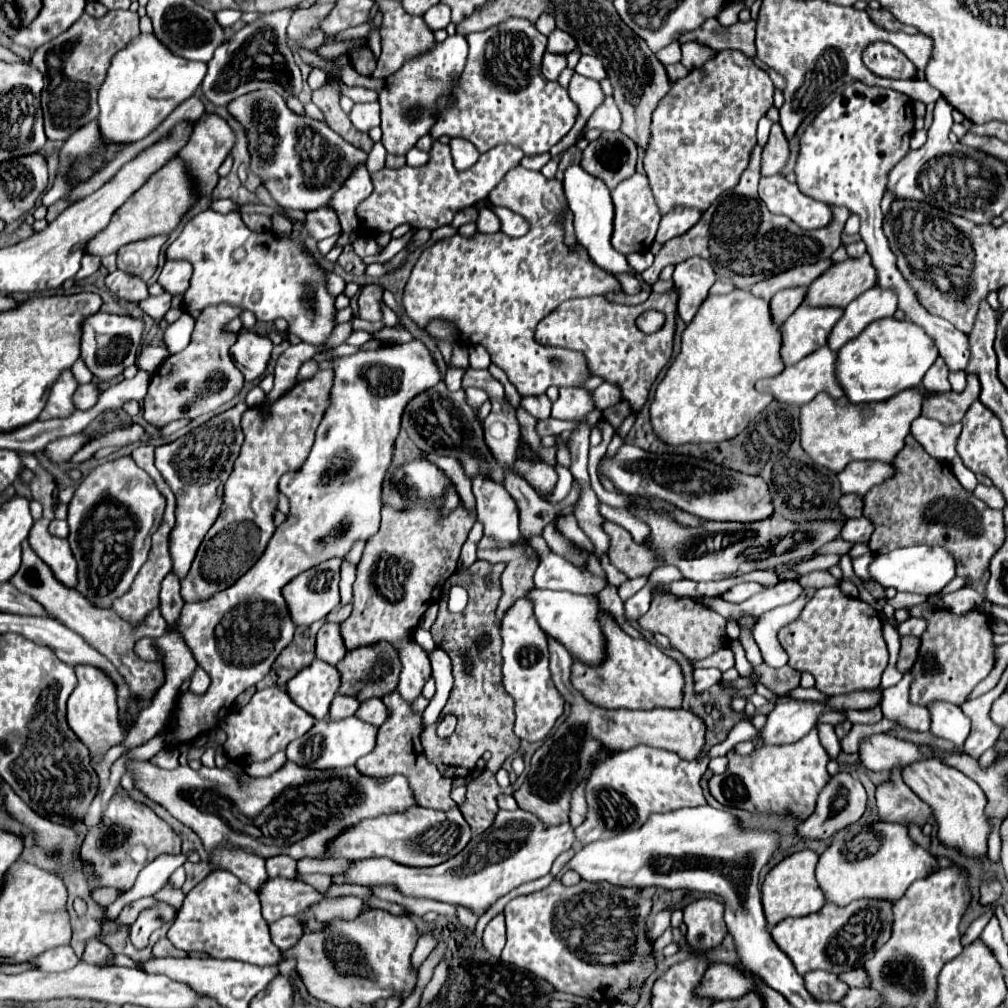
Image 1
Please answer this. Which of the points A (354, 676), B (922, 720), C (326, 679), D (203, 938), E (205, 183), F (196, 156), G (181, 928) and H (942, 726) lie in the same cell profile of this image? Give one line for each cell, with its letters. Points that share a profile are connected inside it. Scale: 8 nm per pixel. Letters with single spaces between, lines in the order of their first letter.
A
B
C
D G
E F
H

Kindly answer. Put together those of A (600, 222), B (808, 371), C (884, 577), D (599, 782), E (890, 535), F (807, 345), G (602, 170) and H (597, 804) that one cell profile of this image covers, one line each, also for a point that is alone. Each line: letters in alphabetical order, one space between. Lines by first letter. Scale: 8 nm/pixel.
A
B
C
D H
E
F
G

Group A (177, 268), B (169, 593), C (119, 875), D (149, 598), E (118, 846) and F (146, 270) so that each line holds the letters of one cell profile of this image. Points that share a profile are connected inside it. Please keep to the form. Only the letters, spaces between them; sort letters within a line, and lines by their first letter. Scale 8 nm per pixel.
A
B
C E
D
F

